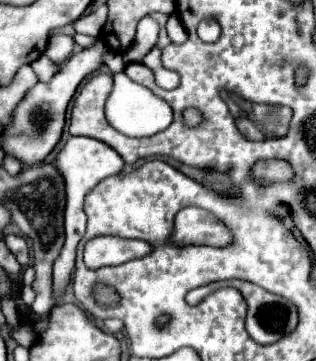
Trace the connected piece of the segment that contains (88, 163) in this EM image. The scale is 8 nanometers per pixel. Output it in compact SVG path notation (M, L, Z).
M70 136L68 142L64 144L64 148L58 152L56 158L56 168L60 168L60 174L66 180L66 188L68 188L68 204L66 204L66 242L64 248L58 256L58 260L54 262L54 300L58 302L64 286L71 280L75 267L76 249L80 242L80 238L86 232L86 212L84 212L84 198L86 194L98 186L104 178L120 174L120 170L124 168L124 160L120 154L114 152L114 148L110 148L108 144L96 140L96 138L86 138L86 136Z

